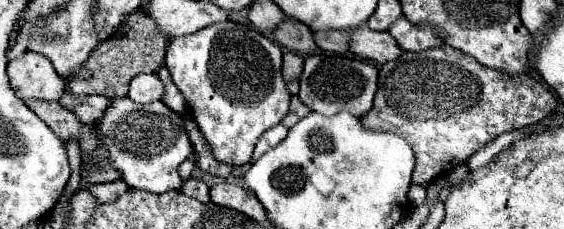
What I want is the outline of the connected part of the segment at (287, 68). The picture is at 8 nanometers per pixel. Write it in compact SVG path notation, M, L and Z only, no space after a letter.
M286 53L286 55L284 55L282 71L284 71L286 83L288 83L288 91L290 91L292 95L298 93L298 79L300 79L300 75L302 75L302 65L304 65L302 55L298 55L298 53Z

